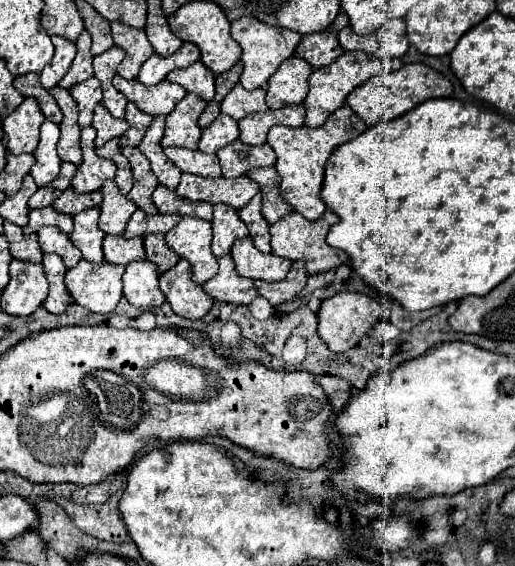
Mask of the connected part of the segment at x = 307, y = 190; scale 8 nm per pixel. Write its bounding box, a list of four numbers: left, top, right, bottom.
[268,105,366,221]

